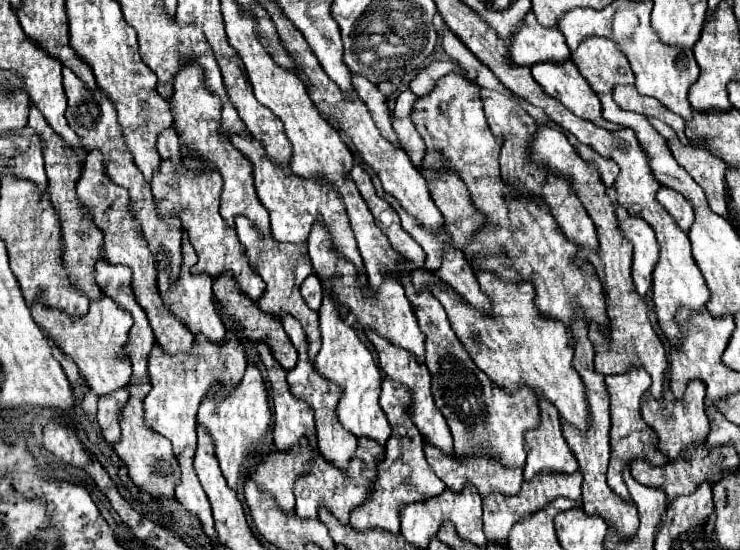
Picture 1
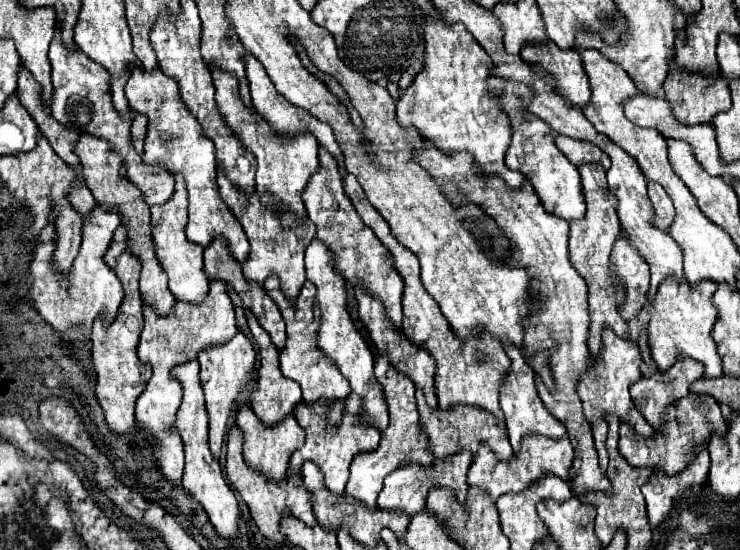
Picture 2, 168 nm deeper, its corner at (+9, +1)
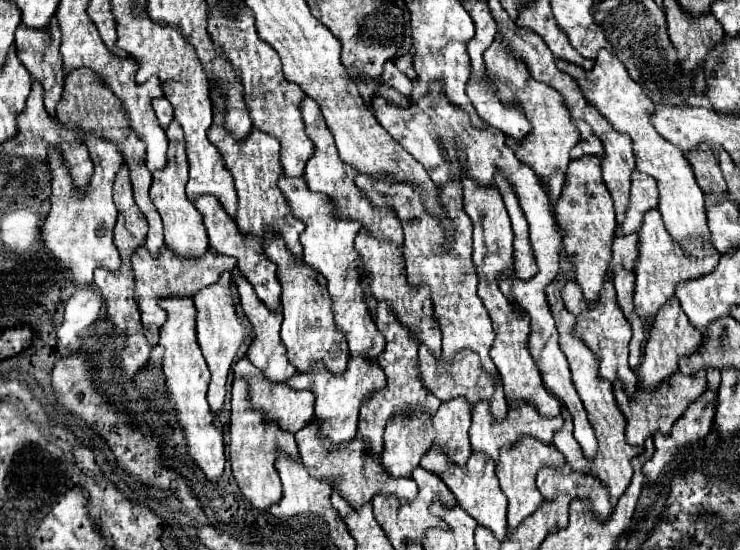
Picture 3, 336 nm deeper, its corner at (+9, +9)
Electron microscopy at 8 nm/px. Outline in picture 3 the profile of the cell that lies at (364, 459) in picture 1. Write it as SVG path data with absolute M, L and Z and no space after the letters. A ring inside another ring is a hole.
M348 356L348 366L342 376L334 376L326 368L310 368L310 372L296 372L286 384L294 390L312 390L316 394L316 418L322 420L320 432L332 438L334 444L340 444L356 436L360 406L364 398L386 386L386 376L378 364L362 360L362 356Z

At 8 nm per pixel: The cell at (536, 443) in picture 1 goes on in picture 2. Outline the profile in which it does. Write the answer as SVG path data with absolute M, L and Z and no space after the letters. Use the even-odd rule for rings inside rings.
M506 344L506 354L510 356L512 360L512 370L510 374L506 376L506 384L500 392L500 406L502 406L502 412L506 416L506 426L508 426L508 438L510 438L510 444L514 448L514 454L520 452L522 448L522 438L526 434L542 434L542 436L548 436L548 438L564 438L566 434L566 428L562 428L562 424L550 416L550 412L544 408L542 400L538 398L538 392L536 392L536 384L534 384L534 372L532 368L526 364L526 360L522 358L522 354L518 352L518 348L512 348L512 344Z

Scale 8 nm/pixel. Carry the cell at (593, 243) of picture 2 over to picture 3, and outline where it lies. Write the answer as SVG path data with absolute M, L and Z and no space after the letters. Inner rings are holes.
M583 156L570 162L560 200L556 204L556 216L568 232L566 250L570 252L570 260L576 264L576 282L582 286L584 298L592 302L598 298L612 260L612 240L616 228L612 196L600 176L598 156Z

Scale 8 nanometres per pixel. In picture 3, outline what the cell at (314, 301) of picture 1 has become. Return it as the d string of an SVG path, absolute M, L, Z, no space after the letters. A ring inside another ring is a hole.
M270 230L265 231L263 244L266 256L278 267L277 277L282 287L280 298L283 307L280 336L284 346L288 348L290 362L300 372L306 372L314 362L322 362L330 372L342 374L350 352L346 336L342 336L342 332L334 328L334 312L330 312L330 294L326 292L326 278L306 266L303 260L298 260L286 248L284 240Z

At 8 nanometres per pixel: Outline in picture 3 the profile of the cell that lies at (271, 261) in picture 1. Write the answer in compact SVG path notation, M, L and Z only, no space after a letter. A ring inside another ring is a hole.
M212 88L210 92L214 100L214 122L208 130L208 140L216 144L216 148L222 152L226 168L234 176L234 186L238 192L238 214L236 214L238 228L244 234L254 234L262 238L264 228L268 226L286 240L286 246L292 254L302 256L302 244L298 236L306 226L290 212L290 206L286 204L286 198L282 196L276 184L282 172L282 166L278 164L278 140L274 136L266 136L266 132L258 132L258 128L252 128L252 134L246 136L246 140L234 140L234 136L230 136L226 128L222 128L222 108L226 108L226 104L222 104L222 96L218 96L218 88Z

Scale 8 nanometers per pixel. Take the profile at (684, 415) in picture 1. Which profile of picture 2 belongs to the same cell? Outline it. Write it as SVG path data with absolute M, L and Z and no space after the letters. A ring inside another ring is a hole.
M682 358L682 360L676 362L674 368L670 368L668 372L656 372L656 374L646 376L646 378L642 378L640 382L632 384L632 386L630 386L632 402L634 402L634 406L638 408L638 412L646 418L646 422L648 422L652 428L656 428L656 432L658 432L658 430L662 430L664 424L666 424L666 422L664 422L666 408L668 408L670 404L674 404L676 400L680 400L682 396L690 394L690 384L696 382L696 380L700 380L702 374L704 374L702 364L698 364L696 360L690 360L690 358Z

